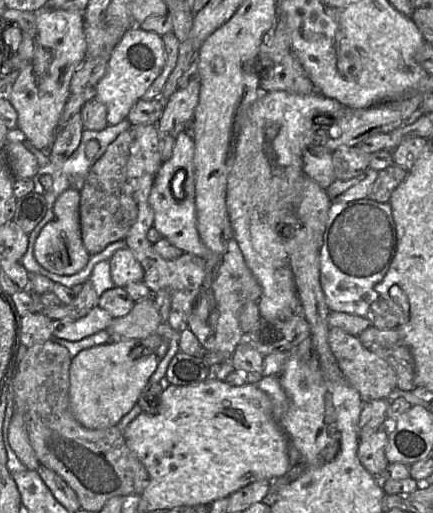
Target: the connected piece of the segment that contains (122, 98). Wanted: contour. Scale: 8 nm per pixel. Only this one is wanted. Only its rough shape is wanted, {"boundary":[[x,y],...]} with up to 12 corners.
{"boundary":[[131,27],[112,51],[95,97],[109,125],[159,76],[162,36]]}

